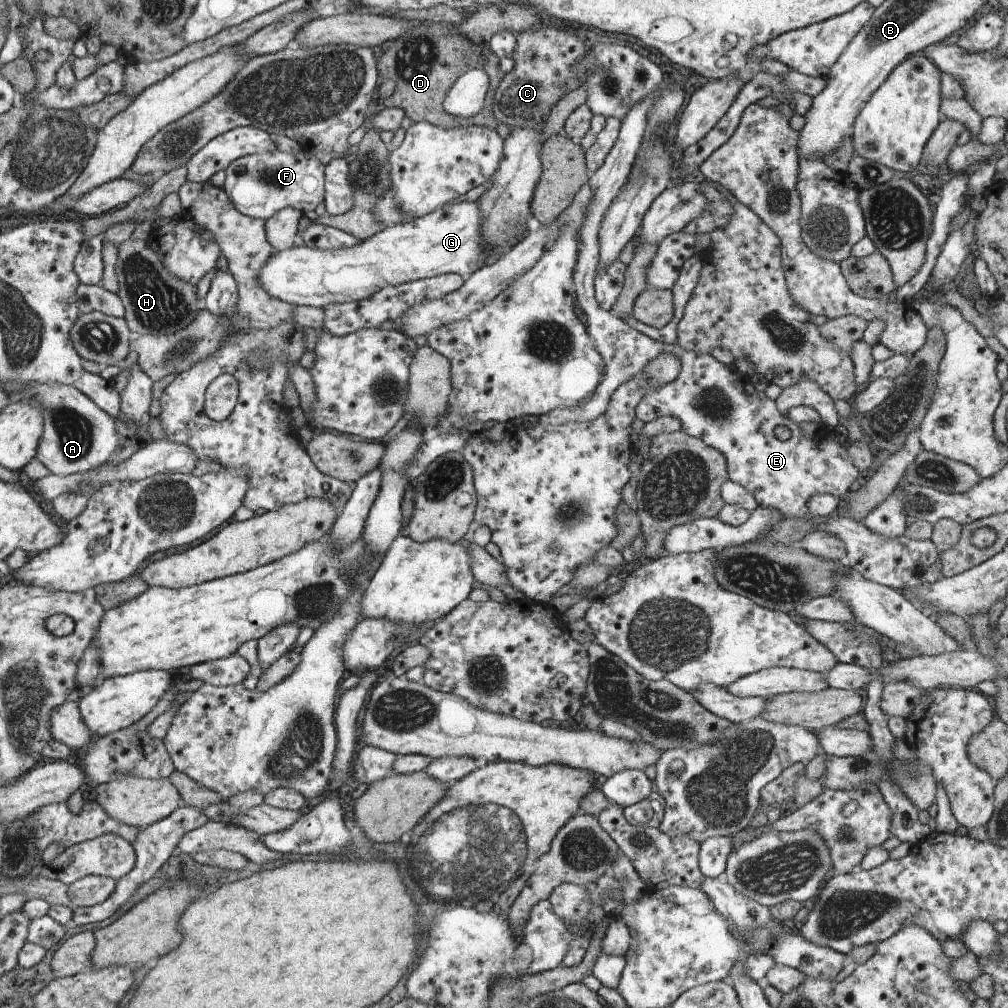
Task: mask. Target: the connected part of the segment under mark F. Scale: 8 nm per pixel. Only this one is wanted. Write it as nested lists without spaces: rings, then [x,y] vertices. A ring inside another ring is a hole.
[[[300,148],[297,153],[265,152],[246,155],[234,161],[225,170],[223,189],[228,192],[234,206],[242,214],[256,219],[272,218],[278,210],[288,207],[304,215],[318,210],[326,198],[326,163],[320,162],[310,149]]]

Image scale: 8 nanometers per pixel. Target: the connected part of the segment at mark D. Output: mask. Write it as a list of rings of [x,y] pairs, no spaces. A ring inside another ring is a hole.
[[[425,22],[394,40],[392,46],[383,54],[384,56],[378,58],[378,70],[382,71],[383,79],[394,80],[397,86],[395,92],[384,99],[385,107],[400,107],[414,123],[426,121],[446,129],[469,125],[496,129],[498,126],[499,122],[492,112],[492,103],[496,89],[506,74],[500,69],[500,57],[491,51],[488,44],[476,45],[466,40],[450,24]],[[470,69],[482,69],[488,75],[490,86],[488,86],[484,108],[482,112],[470,118],[452,116],[444,110],[444,99],[454,82]]]

